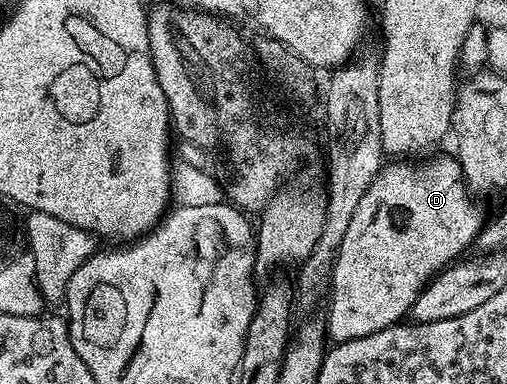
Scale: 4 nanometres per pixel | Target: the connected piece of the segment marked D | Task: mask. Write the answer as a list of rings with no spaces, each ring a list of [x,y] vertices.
[[[454,156],[429,158],[422,160],[427,162],[420,163],[418,170],[402,166],[406,164],[383,165],[357,204],[335,258],[328,287],[330,315],[325,315],[324,321],[331,343],[372,336],[372,332],[401,323],[409,315],[416,296],[420,296],[426,283],[455,260],[461,259],[465,255],[462,253],[475,245],[475,238],[484,225],[484,217],[462,177],[462,166]]]

